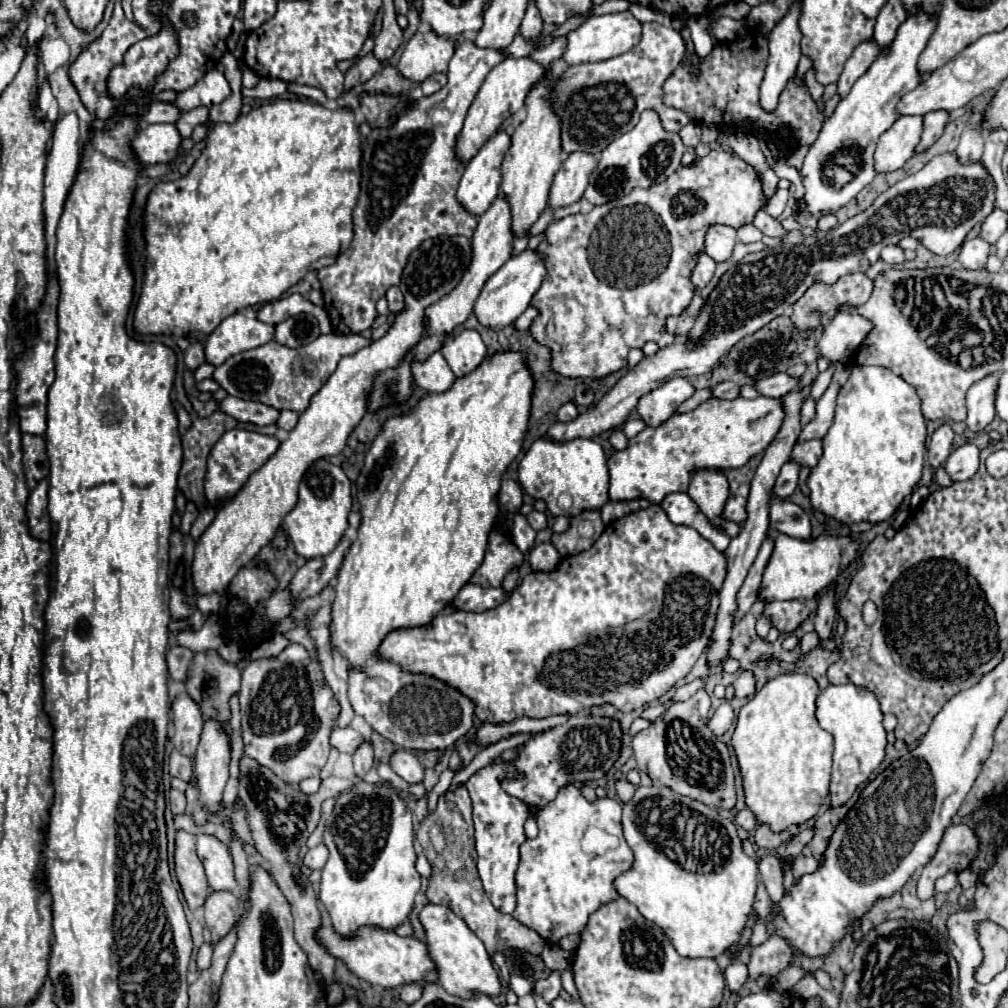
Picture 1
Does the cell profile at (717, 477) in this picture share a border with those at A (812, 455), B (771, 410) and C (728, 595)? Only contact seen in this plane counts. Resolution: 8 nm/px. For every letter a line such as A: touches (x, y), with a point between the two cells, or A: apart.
A: apart
B: touches (701, 468)
C: touches (737, 534)

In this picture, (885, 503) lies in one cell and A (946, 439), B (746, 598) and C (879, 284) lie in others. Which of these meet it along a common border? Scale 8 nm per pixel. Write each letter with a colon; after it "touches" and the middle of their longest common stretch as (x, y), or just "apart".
A: touches (925, 453)
B: apart
C: touches (908, 384)

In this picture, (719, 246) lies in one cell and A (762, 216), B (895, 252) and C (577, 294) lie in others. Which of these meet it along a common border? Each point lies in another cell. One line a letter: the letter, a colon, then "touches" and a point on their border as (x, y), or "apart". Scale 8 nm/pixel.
A: apart
B: apart
C: touches (710, 226)

